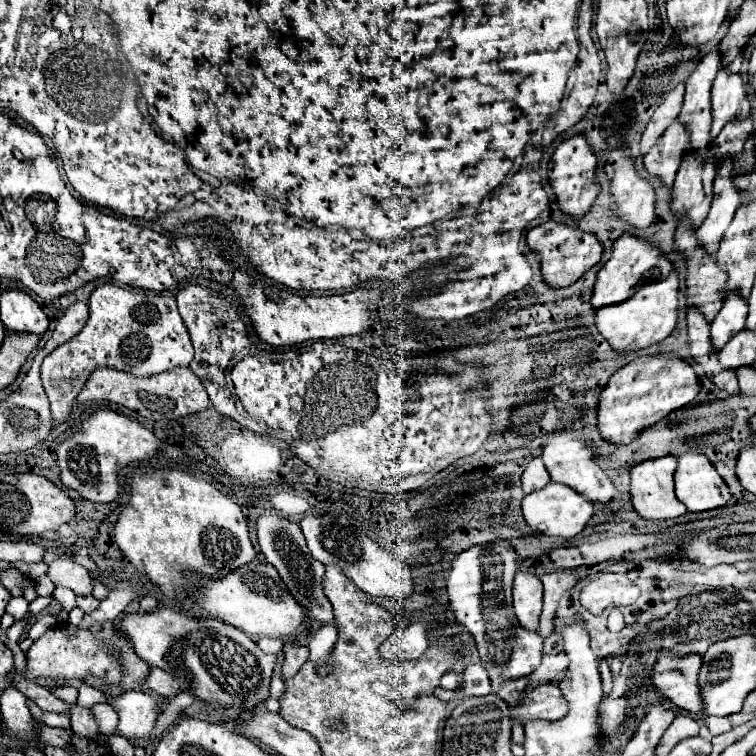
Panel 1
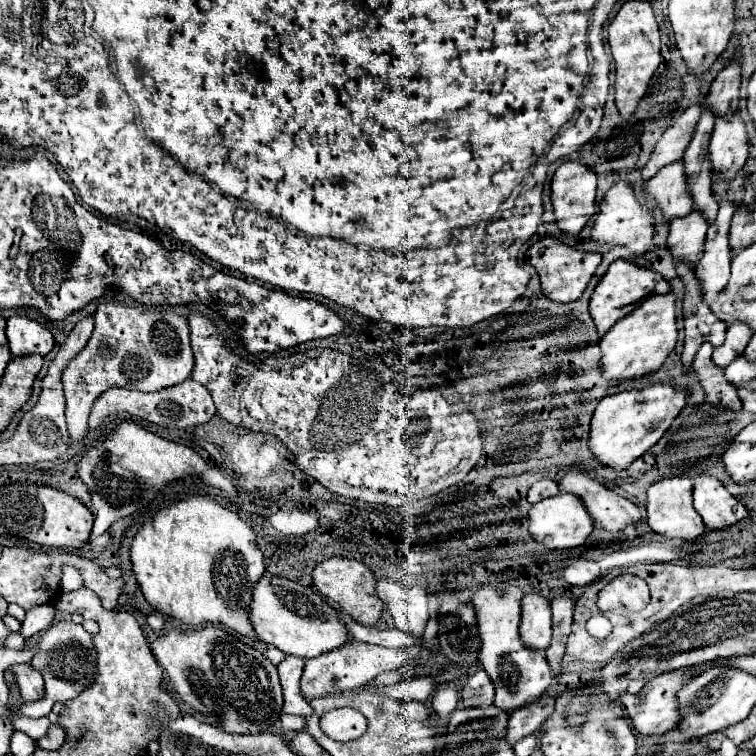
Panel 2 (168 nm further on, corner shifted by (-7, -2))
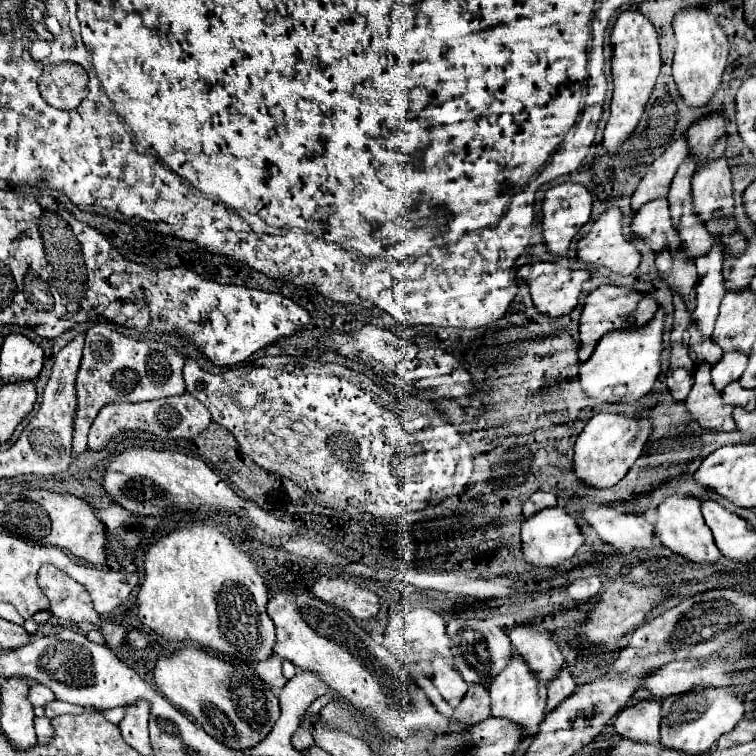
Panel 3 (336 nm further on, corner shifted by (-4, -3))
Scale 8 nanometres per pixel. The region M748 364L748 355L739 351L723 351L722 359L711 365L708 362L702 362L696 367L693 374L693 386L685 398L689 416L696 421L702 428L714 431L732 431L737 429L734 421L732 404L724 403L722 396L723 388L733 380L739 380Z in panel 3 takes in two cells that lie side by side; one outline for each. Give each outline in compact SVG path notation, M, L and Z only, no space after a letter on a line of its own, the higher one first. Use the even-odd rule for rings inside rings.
M723 351L722 359L711 365L711 380L716 391L723 392L723 388L733 380L739 380L748 364L748 355L739 351Z
M702 362L693 374L693 386L685 398L689 416L702 428L714 431L737 429L732 404L724 403L711 380L711 364Z

